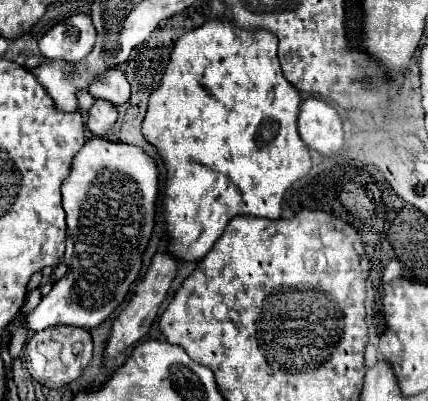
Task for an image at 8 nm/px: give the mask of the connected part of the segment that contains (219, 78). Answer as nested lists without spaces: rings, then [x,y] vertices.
[[[229,18],[212,19],[208,24],[182,34],[174,44],[162,84],[156,92],[152,92],[148,112],[142,122],[144,138],[156,148],[166,166],[162,210],[168,250],[162,246],[154,254],[148,272],[144,278],[140,278],[130,302],[112,324],[112,332],[103,351],[108,376],[125,363],[126,351],[148,334],[176,276],[180,264],[178,260],[200,262],[222,236],[226,224],[238,214],[278,220],[282,214],[284,194],[296,180],[310,172],[310,152],[296,130],[302,100],[298,90],[292,88],[292,84],[288,84],[288,80],[282,76],[276,48],[278,40],[274,34],[262,30],[238,30]]]

